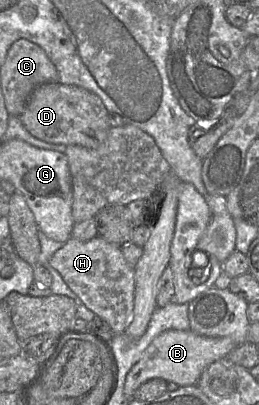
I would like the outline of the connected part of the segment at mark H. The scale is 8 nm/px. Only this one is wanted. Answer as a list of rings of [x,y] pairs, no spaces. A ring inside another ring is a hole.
[[[99,236],[82,242],[70,237],[49,260],[68,287],[95,316],[106,321],[113,334],[124,333],[132,321],[135,297],[135,271],[123,257],[121,247]]]

